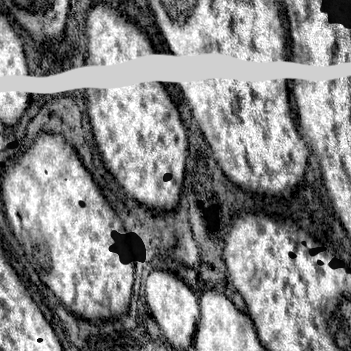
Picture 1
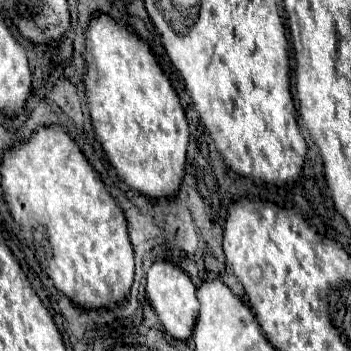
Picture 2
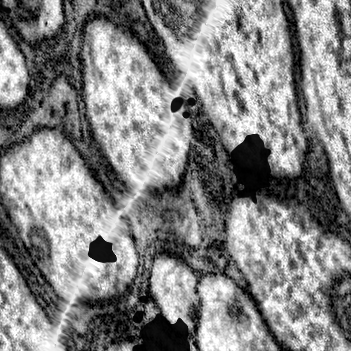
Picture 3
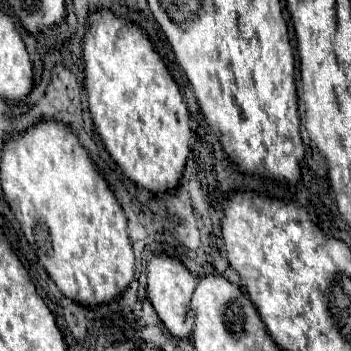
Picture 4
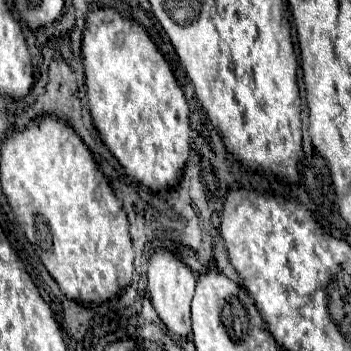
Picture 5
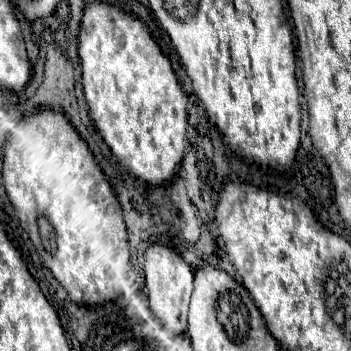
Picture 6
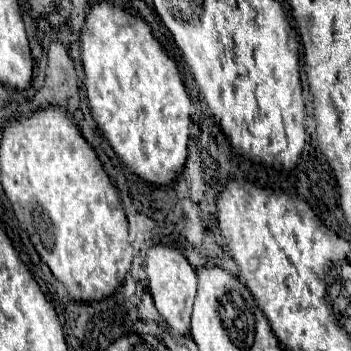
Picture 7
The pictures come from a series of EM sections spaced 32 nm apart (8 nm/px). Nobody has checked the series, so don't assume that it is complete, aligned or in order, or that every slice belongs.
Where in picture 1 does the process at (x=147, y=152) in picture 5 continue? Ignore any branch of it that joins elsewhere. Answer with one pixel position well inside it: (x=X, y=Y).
(x=138, y=130)

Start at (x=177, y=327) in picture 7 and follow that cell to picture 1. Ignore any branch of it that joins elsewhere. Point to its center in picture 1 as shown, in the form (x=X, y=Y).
(x=172, y=304)

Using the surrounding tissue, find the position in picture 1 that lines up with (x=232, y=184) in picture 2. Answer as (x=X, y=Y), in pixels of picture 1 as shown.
(x=232, y=195)

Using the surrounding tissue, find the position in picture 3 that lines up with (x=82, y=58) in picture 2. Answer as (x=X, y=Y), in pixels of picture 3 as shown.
(x=79, y=63)

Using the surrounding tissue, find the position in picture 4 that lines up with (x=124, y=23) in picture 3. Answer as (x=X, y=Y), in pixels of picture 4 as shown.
(x=127, y=18)

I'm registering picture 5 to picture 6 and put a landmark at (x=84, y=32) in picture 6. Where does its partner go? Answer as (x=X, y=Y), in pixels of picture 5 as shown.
(x=87, y=35)

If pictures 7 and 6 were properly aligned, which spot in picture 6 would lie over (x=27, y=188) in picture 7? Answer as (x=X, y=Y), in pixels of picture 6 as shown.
(x=30, y=191)

